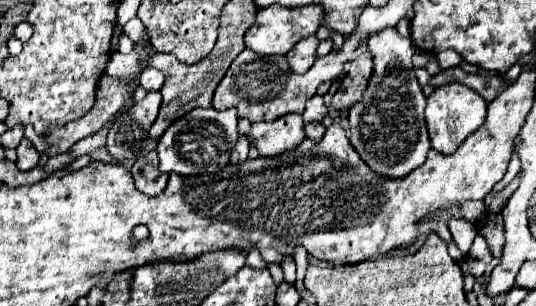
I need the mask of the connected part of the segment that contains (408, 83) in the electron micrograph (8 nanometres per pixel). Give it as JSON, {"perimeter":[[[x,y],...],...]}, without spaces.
{"perimeter":[[[390,27],[368,37],[368,47],[374,57],[374,75],[364,91],[364,99],[350,109],[350,143],[374,173],[402,179],[420,167],[430,151],[424,123],[426,97],[416,81],[410,61],[414,43]]]}

